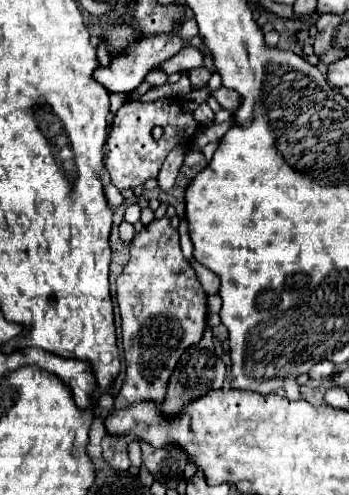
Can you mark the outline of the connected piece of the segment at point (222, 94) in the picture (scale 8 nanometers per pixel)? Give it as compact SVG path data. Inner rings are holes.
M219 87L217 91L213 91L213 97L215 97L215 99L221 103L221 107L227 109L229 113L237 111L237 107L239 107L239 103L241 103L239 93L237 93L237 91L231 91L231 89L227 89L227 87Z

